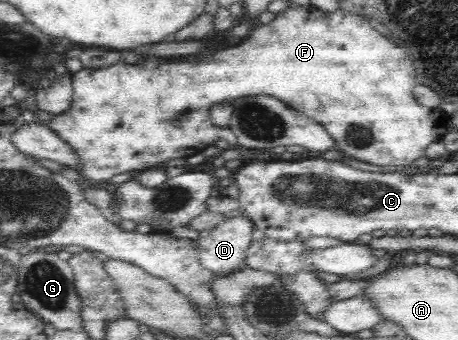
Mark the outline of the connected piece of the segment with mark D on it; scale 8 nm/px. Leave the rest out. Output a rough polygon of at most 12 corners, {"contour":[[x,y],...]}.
{"contour":[[241,212],[196,242],[214,273],[240,269],[255,223]]}

